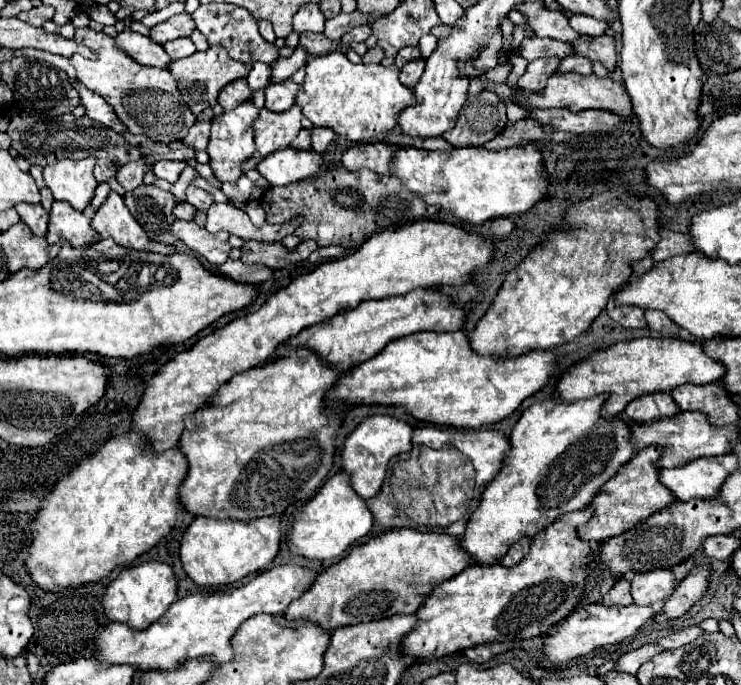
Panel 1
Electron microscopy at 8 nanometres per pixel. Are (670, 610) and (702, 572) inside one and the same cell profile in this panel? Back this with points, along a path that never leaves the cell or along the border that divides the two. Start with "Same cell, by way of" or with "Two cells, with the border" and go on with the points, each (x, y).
Same cell, by way of (678, 596)

